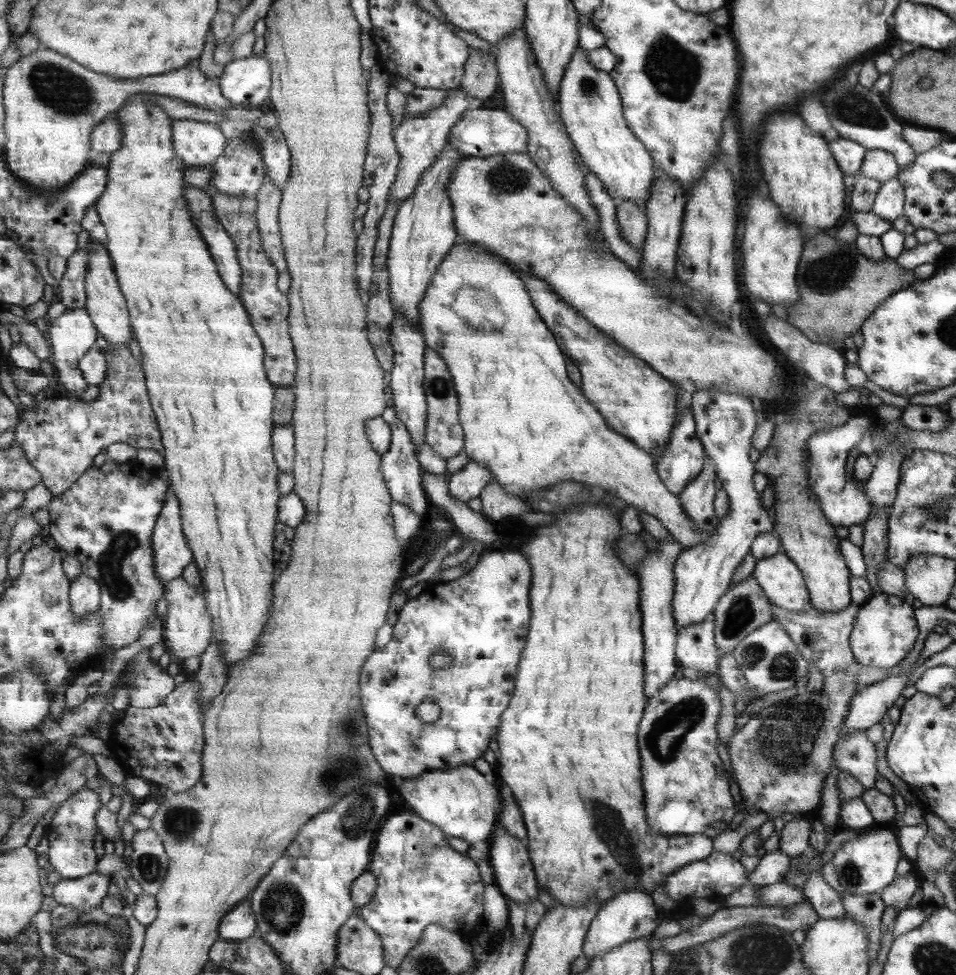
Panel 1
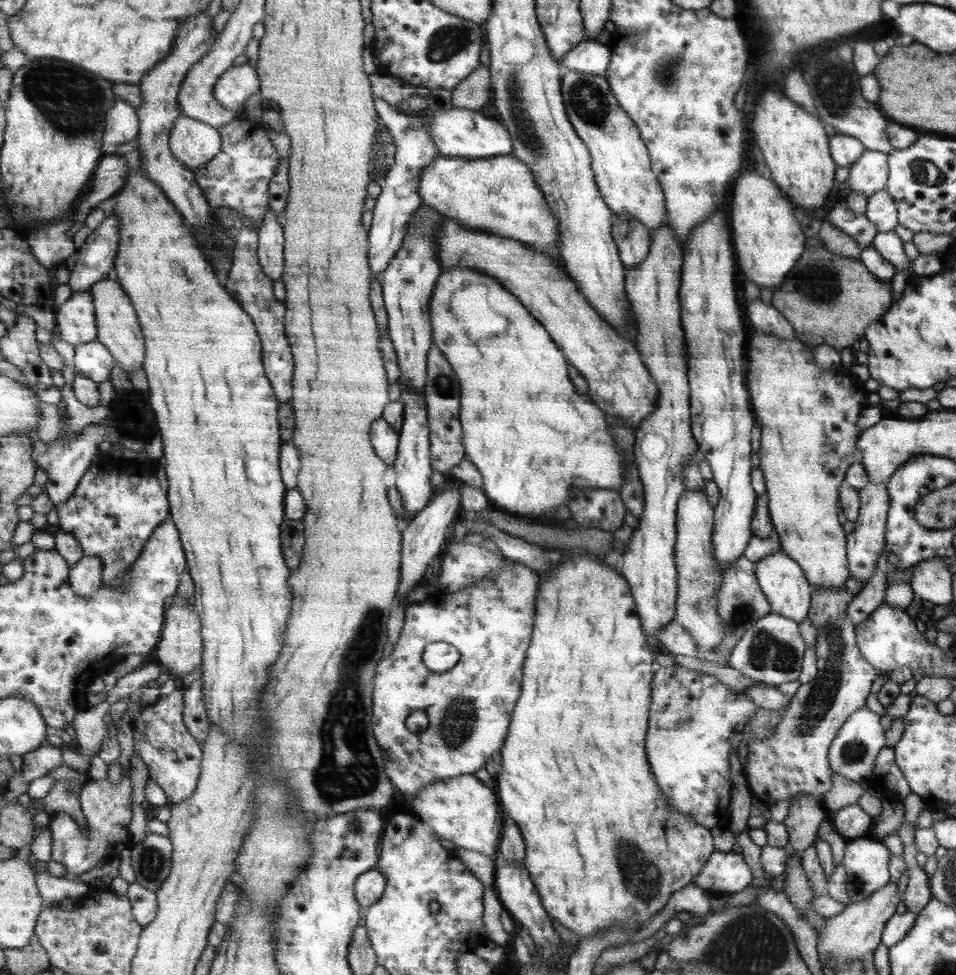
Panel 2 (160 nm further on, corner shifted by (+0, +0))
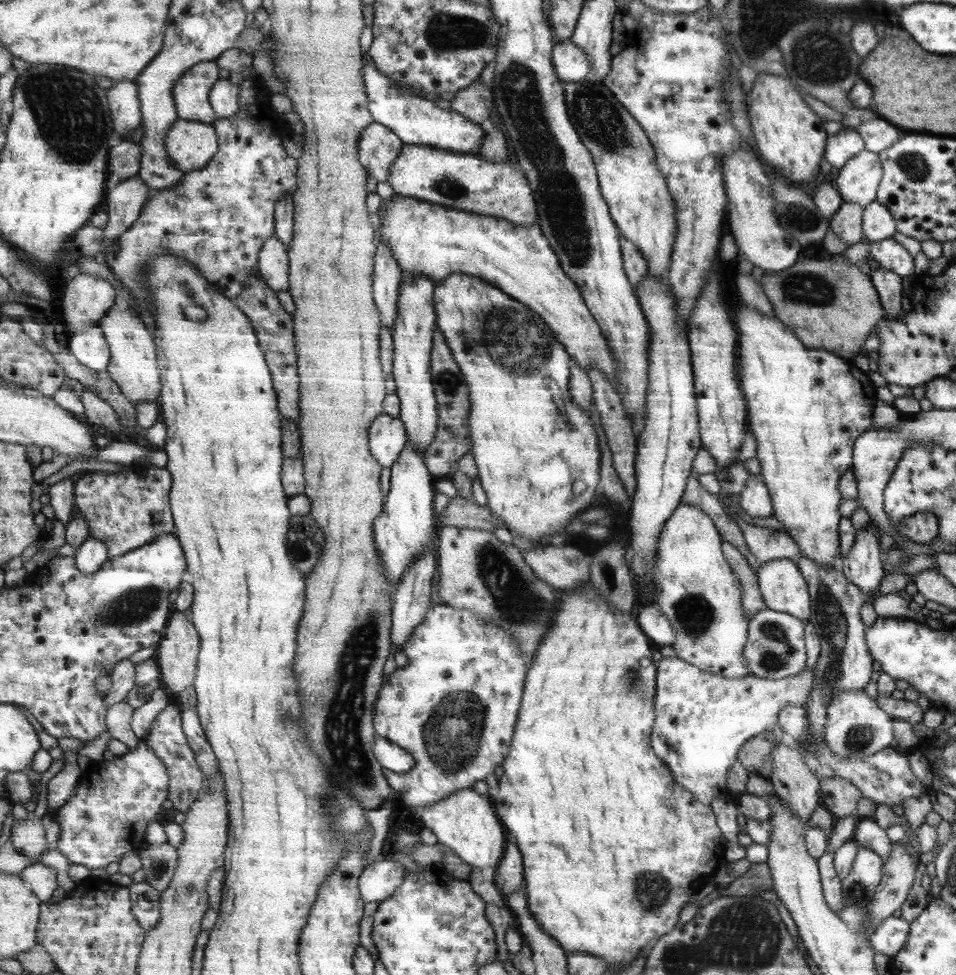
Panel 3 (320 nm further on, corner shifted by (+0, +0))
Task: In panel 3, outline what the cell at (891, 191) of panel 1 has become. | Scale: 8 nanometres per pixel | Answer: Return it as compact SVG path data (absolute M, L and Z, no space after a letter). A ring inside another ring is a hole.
M876 200L864 206L862 222L863 235L871 243L892 238L896 231L896 219Z

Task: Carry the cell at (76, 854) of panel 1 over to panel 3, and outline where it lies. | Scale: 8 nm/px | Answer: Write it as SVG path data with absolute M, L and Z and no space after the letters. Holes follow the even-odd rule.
M144 739L127 754L85 765L75 794L54 812L61 826L57 849L71 864L89 869L106 869L123 854L143 850L149 824L169 800L170 782L167 765Z

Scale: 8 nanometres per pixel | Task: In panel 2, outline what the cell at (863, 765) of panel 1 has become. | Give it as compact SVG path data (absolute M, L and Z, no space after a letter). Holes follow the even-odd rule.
M863 706L848 716L827 748L827 763L831 771L863 785L863 778L872 773L877 752L883 750L883 744L885 744L883 728L879 724L879 715Z

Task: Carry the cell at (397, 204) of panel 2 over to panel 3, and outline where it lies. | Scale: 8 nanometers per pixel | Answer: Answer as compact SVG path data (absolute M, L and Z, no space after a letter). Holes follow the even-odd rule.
M378 237L377 244L374 299L382 314L382 324L395 330L404 271L393 256L392 250L384 242L380 242Z

